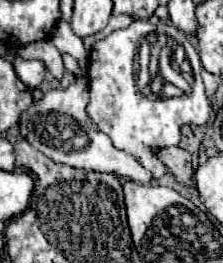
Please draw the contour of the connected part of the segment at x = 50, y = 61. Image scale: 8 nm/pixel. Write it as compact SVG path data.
M51 39L23 45L17 49L17 55L23 59L39 59L55 79L63 77L63 57Z

